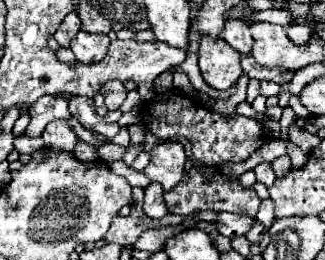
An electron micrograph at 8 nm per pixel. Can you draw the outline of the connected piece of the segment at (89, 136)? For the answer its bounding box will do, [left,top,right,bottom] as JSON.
[68,117,101,147]

